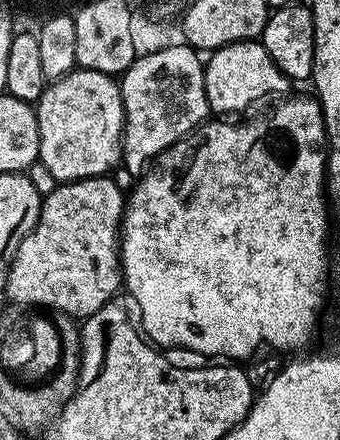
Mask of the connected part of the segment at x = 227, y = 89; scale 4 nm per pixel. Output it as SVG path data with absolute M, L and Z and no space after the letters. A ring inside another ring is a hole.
M253 39L230 43L210 52L205 59L203 80L207 106L214 114L216 111L219 117L234 116L231 115L234 111L243 111L253 106L258 99L267 99L270 95L282 96L282 91L289 86L287 76L277 69L273 57L269 57L262 42Z

